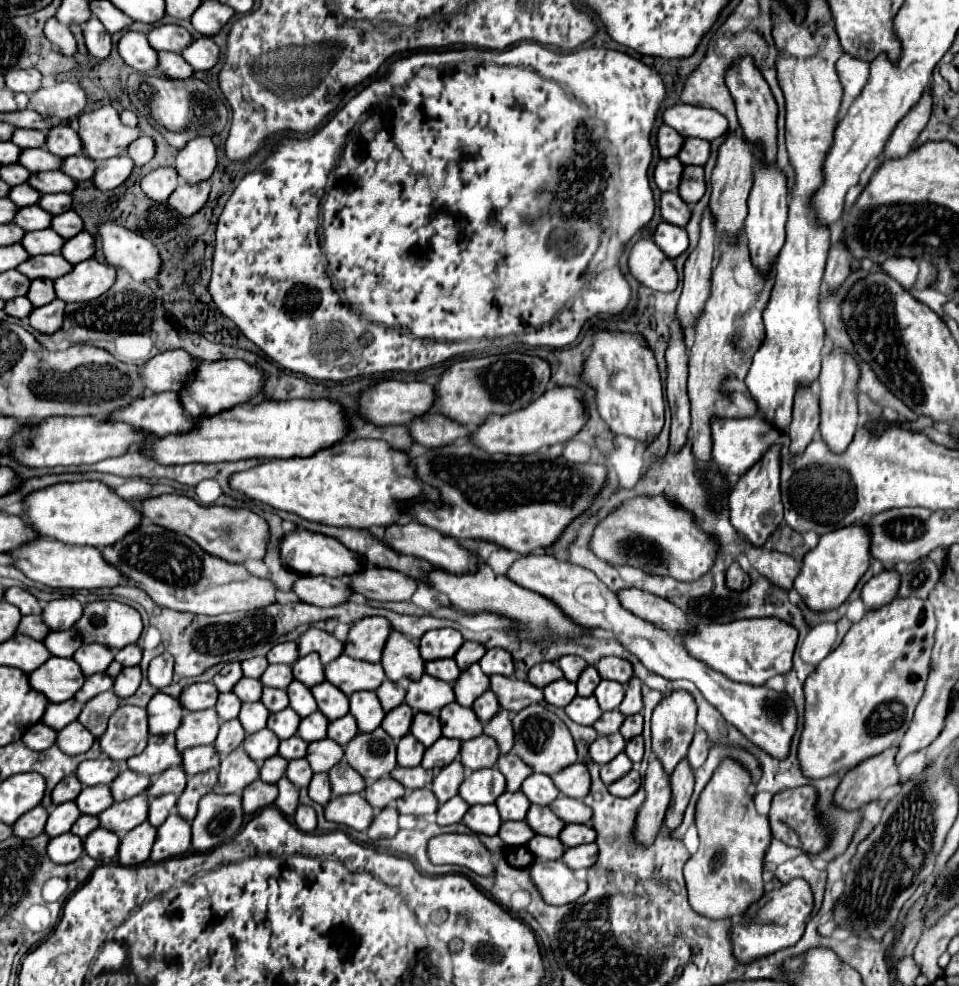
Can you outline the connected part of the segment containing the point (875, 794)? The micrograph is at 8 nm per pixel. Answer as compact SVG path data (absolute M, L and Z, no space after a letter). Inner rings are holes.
M890 747L884 751L884 755L876 755L860 763L856 771L848 771L834 791L834 805L842 807L844 811L856 811L878 799L886 787L896 785L900 775L894 763L894 755L896 747Z

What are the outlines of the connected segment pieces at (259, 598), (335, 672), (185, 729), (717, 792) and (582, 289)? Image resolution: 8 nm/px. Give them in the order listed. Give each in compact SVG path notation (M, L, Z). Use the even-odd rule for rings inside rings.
M142 523L130 531L122 541L112 545L112 557L106 557L124 577L138 589L148 593L160 607L188 611L194 615L220 615L234 611L248 611L274 603L276 587L250 575L242 565L228 563L220 557L208 555L198 543L186 535L178 535L164 527Z
M348 655L336 657L324 667L326 681L336 685L342 693L352 695L356 691L376 691L384 681L384 671L380 663L364 663Z
M204 709L204 711L194 711L194 713L188 711L174 733L178 751L184 751L196 745L212 745L218 735L220 725L222 721L214 709Z
M726 757L696 803L694 821L700 835L700 847L684 865L684 879L692 909L710 919L740 915L764 893L762 857L772 835L768 817L756 811L750 787L750 771L736 759Z
M524 41L502 53L496 53L493 57L496 63L488 63L492 60L490 51L482 52L485 58L485 61L482 61L480 51L484 50L472 47L472 55L476 57L468 57L468 53L453 49L416 51L402 58L402 61L396 61L384 79L370 83L312 137L298 141L284 139L278 145L278 149L266 159L266 163L258 171L246 175L234 189L216 225L216 251L208 291L216 307L226 317L230 317L240 327L240 331L280 367L318 381L344 381L356 375L372 375L384 371L418 371L442 363L452 355L483 350L484 346L508 346L516 343L518 333L523 333L519 339L530 347L546 346L560 349L576 341L586 319L594 315L616 315L628 305L630 287L620 273L619 258L626 241L654 215L654 197L648 181L648 165L652 161L650 131L666 91L660 75L646 67L642 61L614 49L584 47L576 51L552 51L538 43ZM560 85L566 87L572 95L568 95ZM362 115L368 117L364 123L358 125ZM330 171L334 171L334 187L326 193L326 181ZM546 185L552 185L552 189L556 187L556 207L552 207L552 215L558 215L558 221L554 221L552 225L552 221L548 221L546 215L540 215L542 231L536 231L536 213L550 213L550 205L554 205L550 201L550 195L554 193L550 193L552 189L545 191ZM328 271L336 275L340 287L344 289L344 299L340 299L340 295L332 287ZM420 339L432 339L442 343L420 343Z

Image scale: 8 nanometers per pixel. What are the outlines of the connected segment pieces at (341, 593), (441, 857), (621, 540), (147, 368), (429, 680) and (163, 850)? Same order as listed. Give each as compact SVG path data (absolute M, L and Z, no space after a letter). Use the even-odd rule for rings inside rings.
M302 575L292 585L292 591L300 601L316 605L316 607L336 607L348 599L352 593L346 577L308 577Z
M438 835L428 841L428 857L434 865L460 865L478 875L492 875L490 851L472 835Z
M638 495L612 509L594 529L590 551L612 565L632 565L646 575L696 581L706 575L720 553L718 537L702 531L692 511L676 505L666 495Z
M164 351L140 367L140 379L152 393L180 391L184 381L194 375L194 357L186 351Z
M422 675L418 681L410 681L408 691L406 691L406 703L414 711L436 713L436 709L452 701L454 701L452 685L430 675Z
M172 813L168 819L158 827L156 841L150 853L150 861L158 863L176 855L186 853L190 847L190 823L180 815Z

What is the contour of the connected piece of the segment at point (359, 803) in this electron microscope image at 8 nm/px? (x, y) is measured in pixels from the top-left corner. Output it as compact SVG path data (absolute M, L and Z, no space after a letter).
M356 793L330 799L328 805L324 807L324 817L328 821L342 823L356 831L366 831L374 819L374 813L368 801L360 793Z

